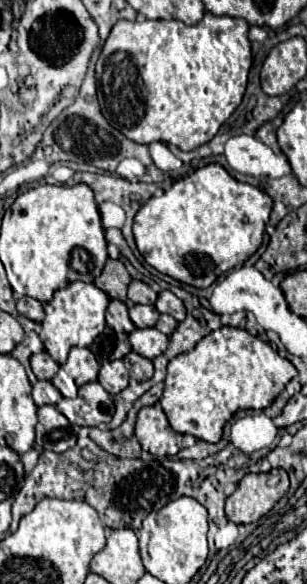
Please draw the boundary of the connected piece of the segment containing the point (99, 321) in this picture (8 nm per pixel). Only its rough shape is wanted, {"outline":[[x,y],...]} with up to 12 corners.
{"outline":[[71,282],[45,304],[41,340],[57,364],[105,330],[109,296]]}

